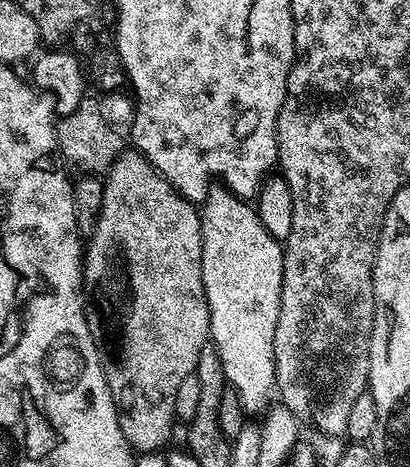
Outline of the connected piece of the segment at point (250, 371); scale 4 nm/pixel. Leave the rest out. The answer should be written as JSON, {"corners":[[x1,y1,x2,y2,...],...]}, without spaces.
{"corners":[[213,185,209,189,209,193,201,204,199,220,201,221,201,245,203,246,201,249,201,277,209,305,210,342,214,343,217,353,221,357,221,365,228,384,239,393,244,412,266,412,276,394,273,335,277,329,277,317,281,309,284,244,280,240,274,239,265,229,265,225,261,225,259,215,248,200,237,198,232,191,222,185]]}

